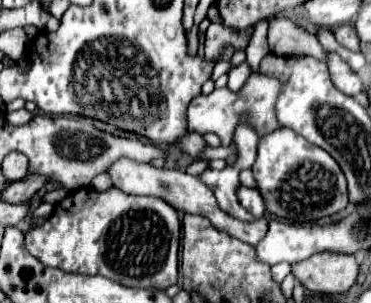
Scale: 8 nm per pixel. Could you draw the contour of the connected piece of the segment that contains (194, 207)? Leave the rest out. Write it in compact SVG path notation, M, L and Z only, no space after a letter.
M119 157L113 165L109 165L107 173L111 175L111 181L113 181L113 187L129 193L129 195L153 195L153 197L159 197L159 199L165 199L167 203L171 203L175 209L183 211L183 213L197 213L197 215L203 215L203 217L209 217L209 221L229 233L231 237L243 241L243 243L249 243L249 245L257 245L257 241L261 241L261 237L265 237L265 229L267 229L267 219L261 217L253 223L247 223L247 221L239 221L239 219L233 219L231 215L223 213L215 201L215 195L213 191L199 179L199 177L193 177L193 175L187 175L187 173L181 173L177 169L157 169L149 163L139 163L139 161L133 161L129 157Z

